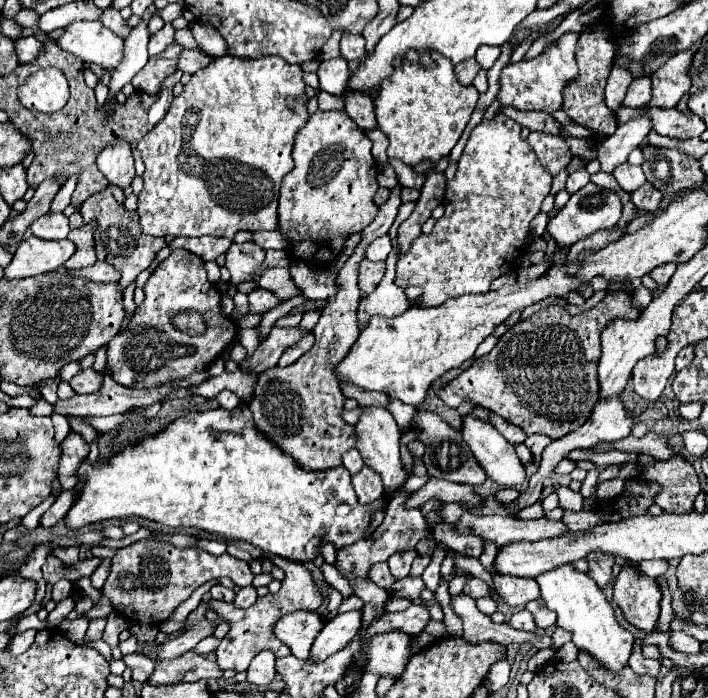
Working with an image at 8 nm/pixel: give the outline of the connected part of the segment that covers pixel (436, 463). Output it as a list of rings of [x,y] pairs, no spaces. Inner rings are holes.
[[[418,410],[414,414],[412,426],[418,428],[418,440],[422,440],[428,446],[422,460],[424,460],[424,464],[426,464],[426,468],[432,476],[444,478],[444,480],[450,480],[450,482],[470,484],[470,486],[486,482],[488,476],[486,476],[484,468],[478,464],[478,460],[474,460],[474,454],[470,454],[470,446],[462,440],[462,434],[458,430],[450,428],[440,416],[436,416],[432,412]]]

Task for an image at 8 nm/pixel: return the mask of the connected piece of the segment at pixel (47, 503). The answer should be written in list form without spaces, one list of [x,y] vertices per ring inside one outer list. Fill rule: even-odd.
[[[46,498],[40,506],[36,506],[34,510],[30,510],[22,520],[20,520],[20,526],[24,526],[26,530],[32,530],[32,528],[36,528],[38,526],[38,520],[40,520],[40,516],[52,506],[52,502],[54,502],[54,498]]]

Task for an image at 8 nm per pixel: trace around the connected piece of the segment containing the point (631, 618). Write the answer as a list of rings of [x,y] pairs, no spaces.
[[[626,566],[622,568],[614,584],[614,602],[632,626],[650,632],[660,614],[660,598],[662,594],[654,578],[636,574]]]

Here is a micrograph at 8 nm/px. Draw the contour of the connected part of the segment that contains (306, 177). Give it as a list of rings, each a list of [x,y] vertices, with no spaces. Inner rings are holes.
[[[318,110],[310,116],[294,142],[292,158],[296,166],[284,176],[280,188],[278,230],[294,242],[287,251],[289,256],[306,260],[310,266],[326,267],[340,254],[350,234],[362,232],[374,220],[378,212],[374,204],[378,164],[374,164],[370,150],[370,138],[344,110]]]

